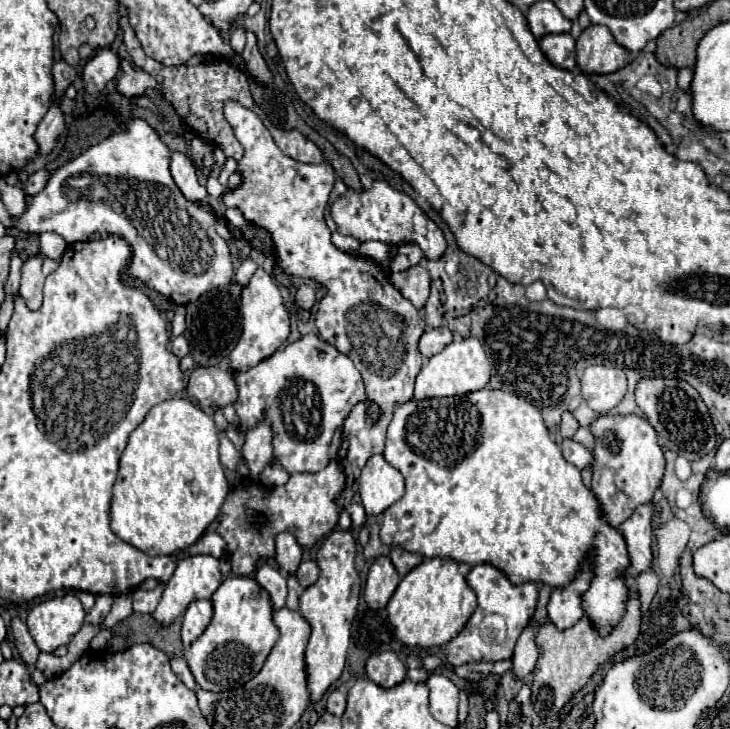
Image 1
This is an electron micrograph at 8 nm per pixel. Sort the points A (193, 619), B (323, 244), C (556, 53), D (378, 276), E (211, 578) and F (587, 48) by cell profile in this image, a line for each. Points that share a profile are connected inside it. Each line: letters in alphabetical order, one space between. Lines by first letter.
A
B D
C
E
F

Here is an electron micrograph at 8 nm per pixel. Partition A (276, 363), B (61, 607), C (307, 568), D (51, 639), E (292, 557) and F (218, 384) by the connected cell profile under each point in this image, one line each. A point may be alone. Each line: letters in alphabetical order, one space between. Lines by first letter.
A
B D
C
E
F

